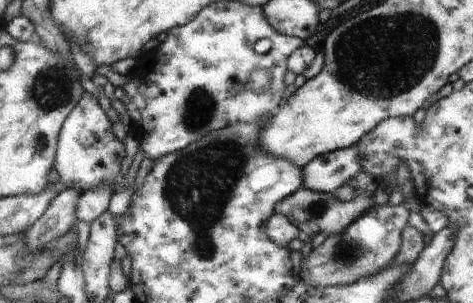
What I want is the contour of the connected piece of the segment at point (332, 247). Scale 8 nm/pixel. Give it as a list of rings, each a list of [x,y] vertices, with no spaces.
[[[374,203],[365,214],[349,227],[328,236],[301,264],[300,278],[310,287],[340,287],[374,277],[384,268],[391,267],[402,243],[402,232],[409,220],[409,207]]]

